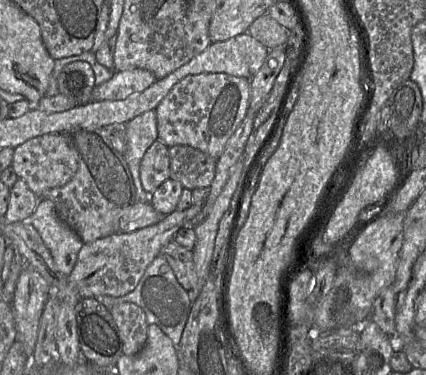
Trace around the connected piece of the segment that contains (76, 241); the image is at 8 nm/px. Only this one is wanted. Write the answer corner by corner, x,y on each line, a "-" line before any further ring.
39,198
29,222
40,234
58,270
69,276
84,245
82,239
58,217
54,203
46,198

